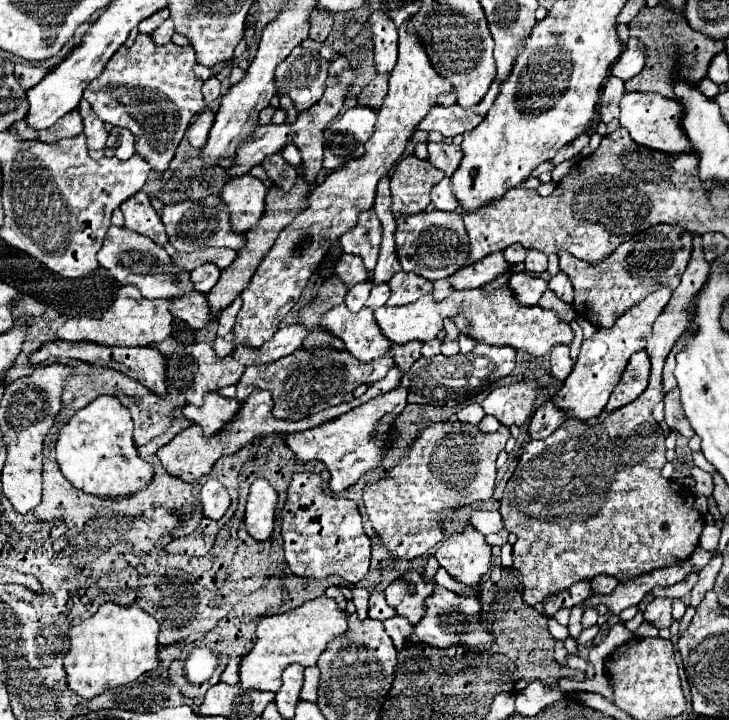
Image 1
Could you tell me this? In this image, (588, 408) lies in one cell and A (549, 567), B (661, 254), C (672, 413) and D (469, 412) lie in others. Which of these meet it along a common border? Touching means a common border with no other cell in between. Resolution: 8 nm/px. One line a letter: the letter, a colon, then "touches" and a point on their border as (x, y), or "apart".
A: touches (656, 319)
B: touches (636, 305)
C: apart
D: apart

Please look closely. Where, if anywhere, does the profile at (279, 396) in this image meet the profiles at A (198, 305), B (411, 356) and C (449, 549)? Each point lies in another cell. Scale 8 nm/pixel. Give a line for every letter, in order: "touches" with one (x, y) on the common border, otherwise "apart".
A: apart
B: touches (392, 358)
C: apart

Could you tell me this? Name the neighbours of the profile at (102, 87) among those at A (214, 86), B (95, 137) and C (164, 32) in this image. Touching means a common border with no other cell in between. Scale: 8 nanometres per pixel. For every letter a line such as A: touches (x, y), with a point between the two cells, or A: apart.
A: touches (202, 93)
B: touches (92, 109)
C: touches (157, 44)

